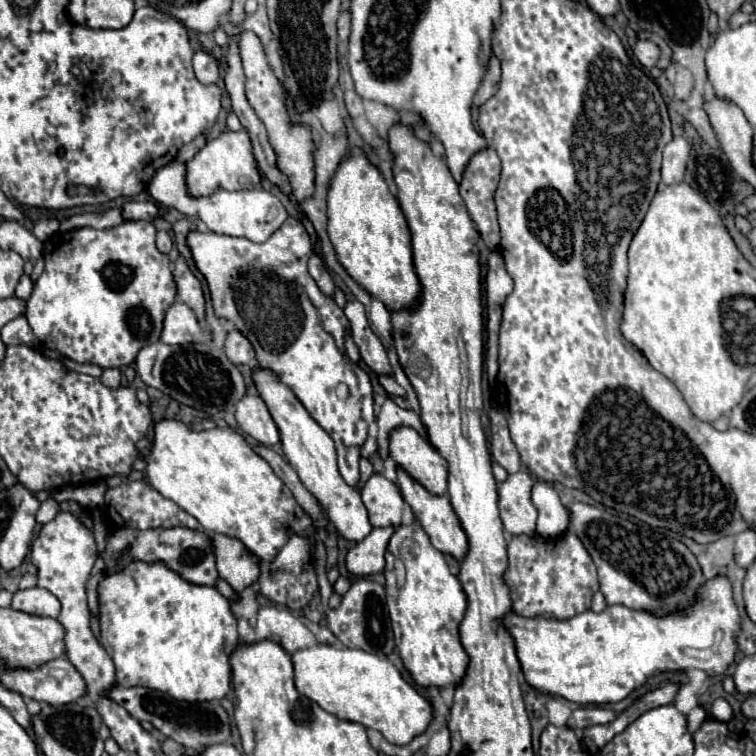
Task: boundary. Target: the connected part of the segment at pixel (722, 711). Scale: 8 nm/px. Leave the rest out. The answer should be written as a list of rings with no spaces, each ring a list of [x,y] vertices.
[[[718,698],[718,700],[714,700],[710,714],[714,719],[718,721],[728,722],[733,715],[733,711],[730,704],[726,702],[726,700]]]

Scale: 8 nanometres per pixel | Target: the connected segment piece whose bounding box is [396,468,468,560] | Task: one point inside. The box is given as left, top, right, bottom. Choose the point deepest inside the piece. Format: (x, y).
(435, 513)

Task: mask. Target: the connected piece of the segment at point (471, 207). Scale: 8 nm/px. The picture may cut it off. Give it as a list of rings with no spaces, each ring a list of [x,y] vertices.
[[[484,148],[472,156],[472,160],[464,172],[464,180],[460,182],[460,196],[464,198],[466,208],[472,216],[472,220],[476,222],[484,244],[490,250],[498,250],[498,244],[500,244],[500,230],[498,230],[496,206],[494,206],[494,190],[498,186],[498,178],[500,178],[500,158],[492,148]]]

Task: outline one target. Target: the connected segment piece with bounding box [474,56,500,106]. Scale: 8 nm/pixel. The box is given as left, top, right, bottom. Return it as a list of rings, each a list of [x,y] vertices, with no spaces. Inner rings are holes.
[[[492,56],[488,72],[486,72],[476,96],[474,96],[474,104],[482,106],[490,96],[494,96],[494,92],[498,90],[498,82],[500,82],[500,62],[496,60],[496,56]]]

